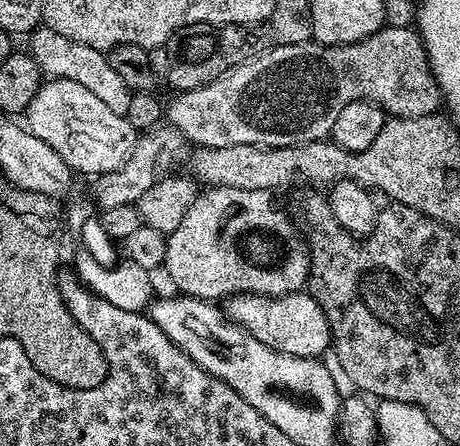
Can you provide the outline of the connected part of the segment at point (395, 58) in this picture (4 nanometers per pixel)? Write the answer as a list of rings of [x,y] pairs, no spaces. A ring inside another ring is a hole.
[[[387,24],[379,33],[374,33],[368,39],[357,41],[351,45],[319,45],[317,43],[307,43],[305,45],[275,45],[269,50],[271,53],[267,57],[261,55],[247,60],[241,65],[235,65],[233,69],[222,74],[217,81],[208,83],[199,89],[187,89],[179,92],[178,98],[168,105],[169,128],[174,130],[183,138],[187,137],[192,144],[198,145],[202,149],[215,149],[216,147],[232,147],[233,145],[258,145],[261,149],[292,149],[304,146],[313,141],[325,141],[330,137],[332,127],[336,123],[336,118],[340,116],[340,111],[348,107],[348,103],[353,101],[372,101],[380,106],[390,117],[433,117],[443,108],[442,92],[434,78],[434,72],[430,69],[430,60],[426,54],[426,48],[422,42],[422,36],[417,28],[394,27]]]

